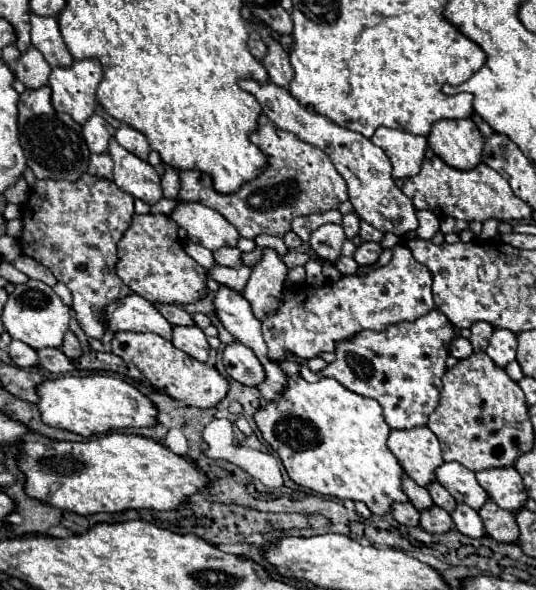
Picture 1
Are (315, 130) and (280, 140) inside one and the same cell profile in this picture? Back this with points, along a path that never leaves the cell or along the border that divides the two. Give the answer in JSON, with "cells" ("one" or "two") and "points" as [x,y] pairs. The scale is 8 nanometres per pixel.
{"cells":"two","points":[[262,114],[266,115],[267,119],[275,127],[283,129],[283,131],[289,131],[297,139],[315,145],[315,147],[325,151],[334,165]]}

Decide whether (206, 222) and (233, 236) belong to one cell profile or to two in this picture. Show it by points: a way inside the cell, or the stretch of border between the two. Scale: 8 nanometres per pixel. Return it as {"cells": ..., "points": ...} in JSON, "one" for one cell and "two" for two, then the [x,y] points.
{"cells":"one","points":[[219,232]]}

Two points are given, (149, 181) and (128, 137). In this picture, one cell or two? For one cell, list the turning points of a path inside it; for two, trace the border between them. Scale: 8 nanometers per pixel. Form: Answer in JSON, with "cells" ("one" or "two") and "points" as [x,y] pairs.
{"cells":"two","points":[[114,138],[119,142],[119,145],[123,146],[123,149],[126,149],[129,153],[134,153],[137,157],[143,158],[143,161],[147,160]]}

